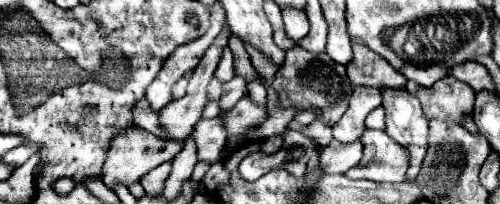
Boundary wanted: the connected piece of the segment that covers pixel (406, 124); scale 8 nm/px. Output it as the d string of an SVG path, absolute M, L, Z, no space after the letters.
M382 87L382 107L386 109L386 133L410 151L408 181L416 179L428 151L428 119L416 95Z

